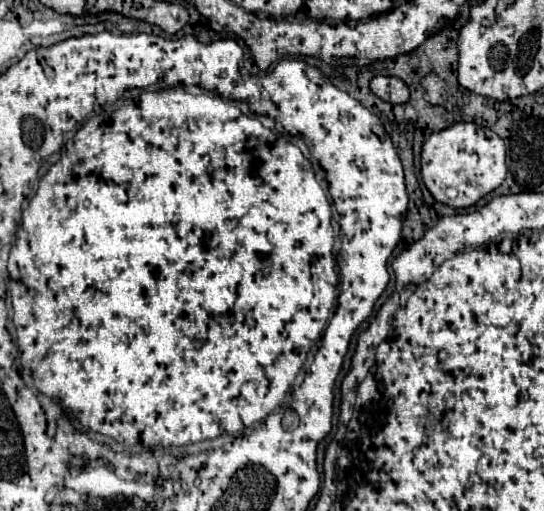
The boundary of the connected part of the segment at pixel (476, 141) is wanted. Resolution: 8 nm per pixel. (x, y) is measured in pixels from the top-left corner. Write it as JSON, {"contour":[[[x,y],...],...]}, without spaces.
{"contour":[[[455,123],[439,133],[433,133],[423,143],[421,177],[435,201],[449,207],[471,207],[483,195],[497,189],[507,175],[505,143],[487,127],[477,123]]]}

